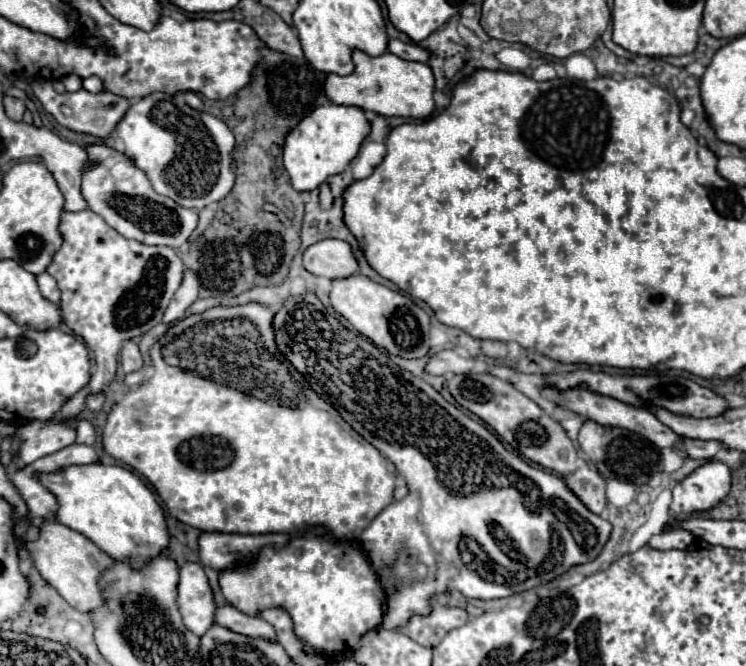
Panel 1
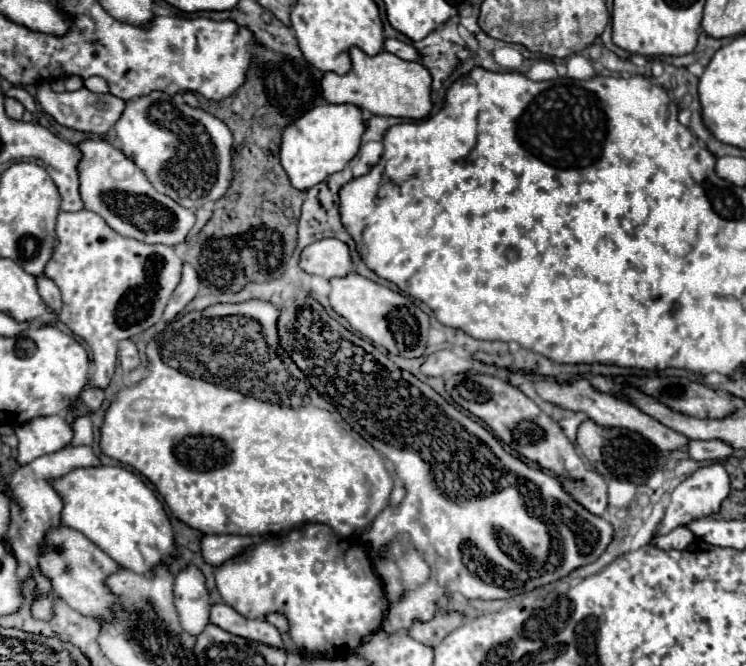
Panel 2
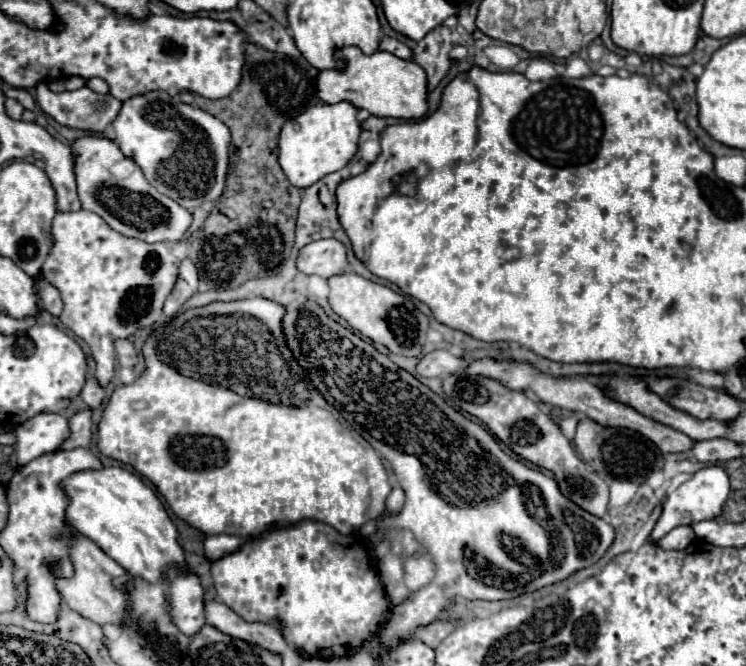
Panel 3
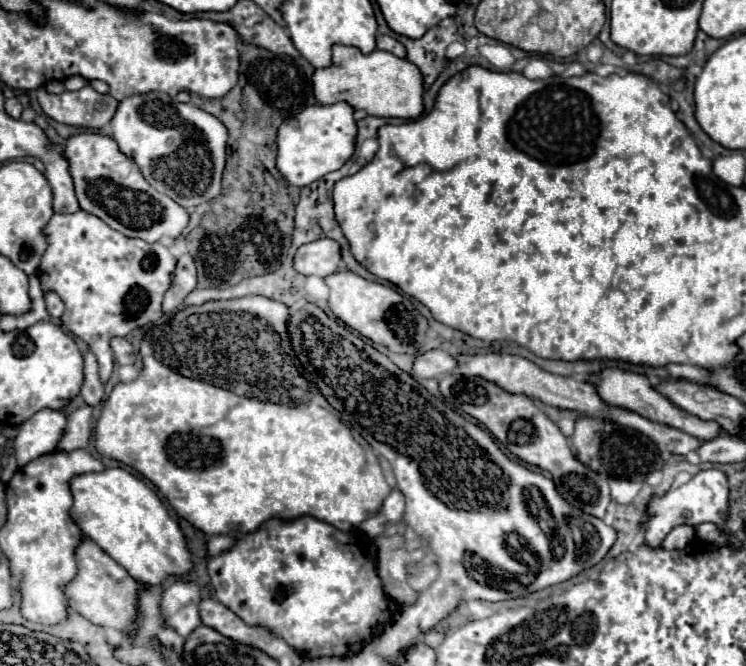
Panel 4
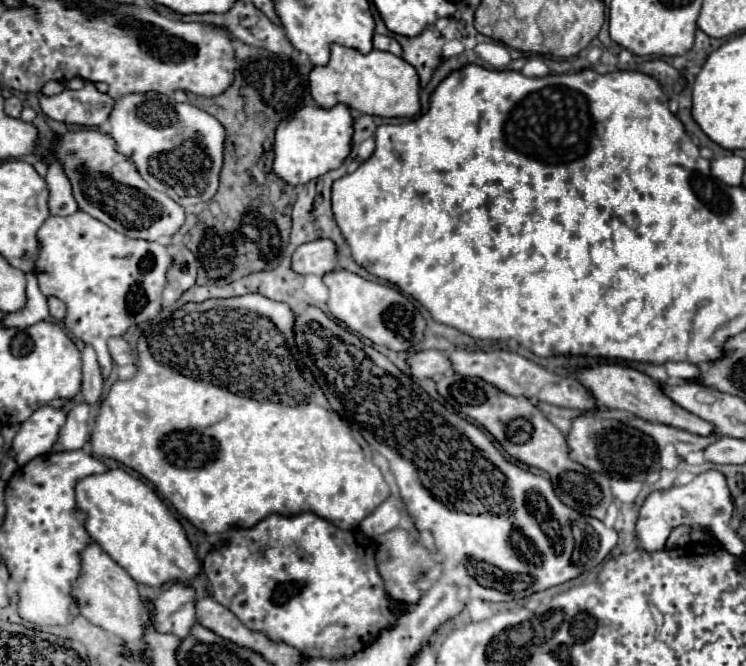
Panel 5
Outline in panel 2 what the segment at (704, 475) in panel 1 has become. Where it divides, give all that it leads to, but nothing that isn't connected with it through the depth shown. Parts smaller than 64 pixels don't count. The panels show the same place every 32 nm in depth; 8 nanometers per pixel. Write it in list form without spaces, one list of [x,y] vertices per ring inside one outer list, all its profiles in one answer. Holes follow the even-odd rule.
[[[710,464],[710,466],[704,466],[704,468],[698,468],[688,480],[684,480],[670,496],[670,504],[666,506],[666,514],[658,526],[658,532],[656,536],[662,536],[662,534],[668,534],[670,530],[674,530],[676,526],[684,526],[692,520],[698,520],[698,518],[706,518],[706,516],[712,516],[720,510],[722,502],[726,500],[730,492],[730,478],[728,478],[728,472],[726,472],[726,466],[724,464]]]

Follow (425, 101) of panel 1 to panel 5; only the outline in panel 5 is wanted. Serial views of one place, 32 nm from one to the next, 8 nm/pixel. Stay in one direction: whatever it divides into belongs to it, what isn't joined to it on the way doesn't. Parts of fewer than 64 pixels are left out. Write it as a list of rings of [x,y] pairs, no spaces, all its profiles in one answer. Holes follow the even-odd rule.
[[[332,44],[330,62],[326,66],[314,66],[308,74],[308,82],[310,96],[324,110],[340,102],[362,114],[374,114],[384,118],[414,116],[420,110],[420,84],[416,70],[406,60],[390,52],[370,50],[368,54],[360,54],[354,48]]]

